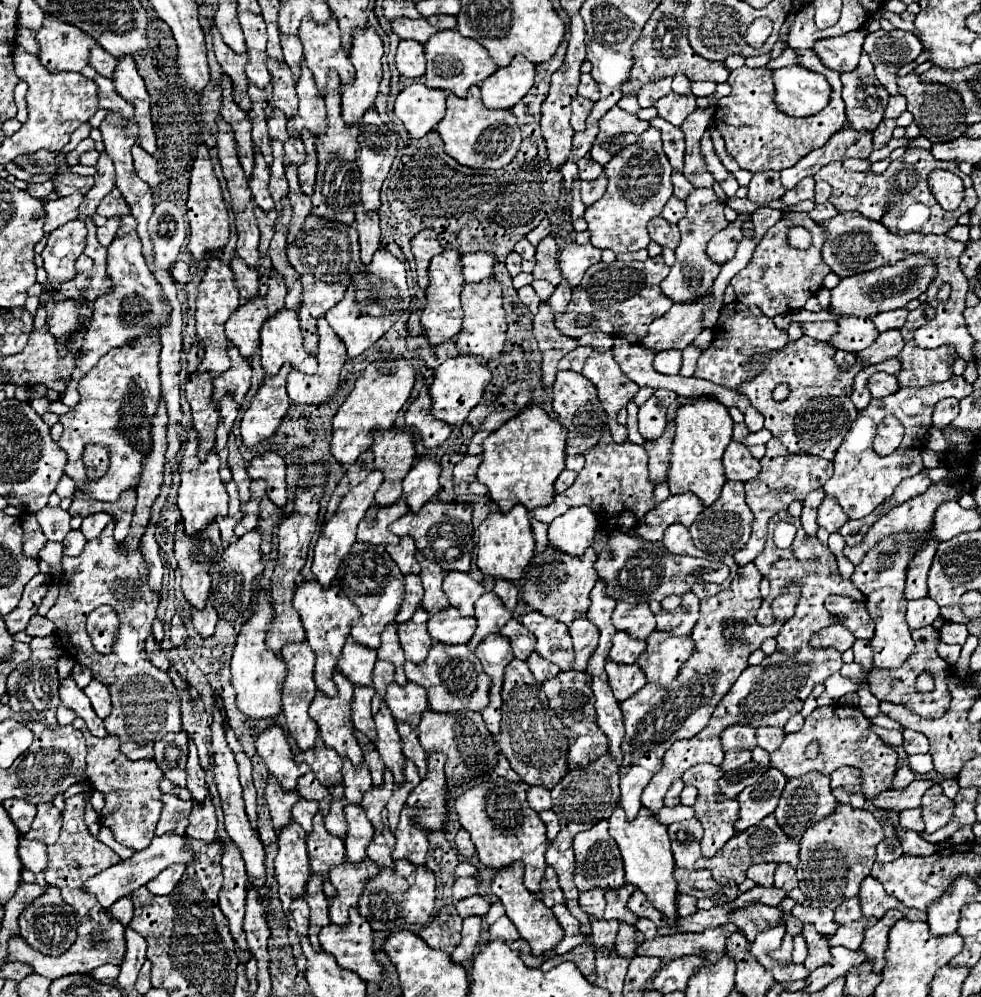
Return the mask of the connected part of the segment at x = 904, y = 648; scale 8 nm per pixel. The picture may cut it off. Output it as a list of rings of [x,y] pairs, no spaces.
[[[900,531],[896,535],[884,537],[880,543],[876,543],[864,557],[860,565],[856,565],[856,571],[852,575],[852,583],[856,589],[860,589],[866,595],[866,609],[876,623],[876,635],[872,639],[874,649],[874,667],[880,669],[896,669],[908,659],[908,655],[914,649],[910,629],[904,619],[906,611],[906,597],[904,597],[904,585],[906,585],[906,573],[912,561],[912,555],[916,553],[914,539],[908,531]]]

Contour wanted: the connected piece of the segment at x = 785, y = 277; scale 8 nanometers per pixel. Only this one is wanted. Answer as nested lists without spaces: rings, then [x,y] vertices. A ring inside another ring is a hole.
[[[788,213],[774,227],[768,229],[760,245],[756,247],[750,263],[732,279],[736,299],[744,305],[756,305],[764,311],[766,317],[776,317],[780,313],[792,313],[802,309],[804,303],[822,287],[824,277],[828,275],[828,265],[820,259],[820,247],[824,245],[826,231],[808,217],[808,213]],[[784,223],[788,227],[804,227],[812,233],[812,245],[804,251],[794,249],[784,239]]]

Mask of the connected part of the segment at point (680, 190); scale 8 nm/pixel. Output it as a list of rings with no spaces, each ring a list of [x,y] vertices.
[[[680,171],[672,173],[672,183],[674,183],[674,197],[678,197],[678,199],[686,199],[688,193],[694,189],[692,183]]]

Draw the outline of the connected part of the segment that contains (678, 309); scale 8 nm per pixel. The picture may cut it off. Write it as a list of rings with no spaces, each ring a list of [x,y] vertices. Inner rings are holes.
[[[708,295],[696,303],[676,303],[670,311],[654,319],[648,335],[640,341],[644,349],[652,353],[668,351],[668,349],[686,349],[692,339],[702,331],[702,307],[706,305]]]

